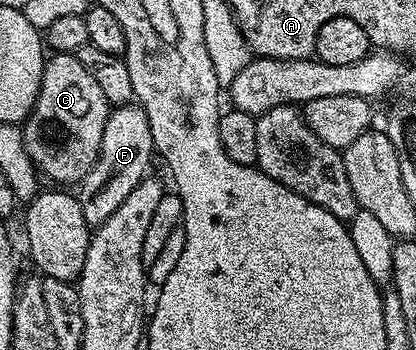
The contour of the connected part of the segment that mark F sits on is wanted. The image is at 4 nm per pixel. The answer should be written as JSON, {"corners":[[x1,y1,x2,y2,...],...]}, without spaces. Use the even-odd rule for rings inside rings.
{"corners":[[131,103,111,108,104,123,104,139,100,139,98,161,80,182,76,193,80,211,84,211,84,219,91,227,103,225,108,215,112,215,112,211,116,211,116,207,128,199,132,187,139,185,143,177,151,172,150,157,154,156,152,127,148,127,148,115,141,105]]}

